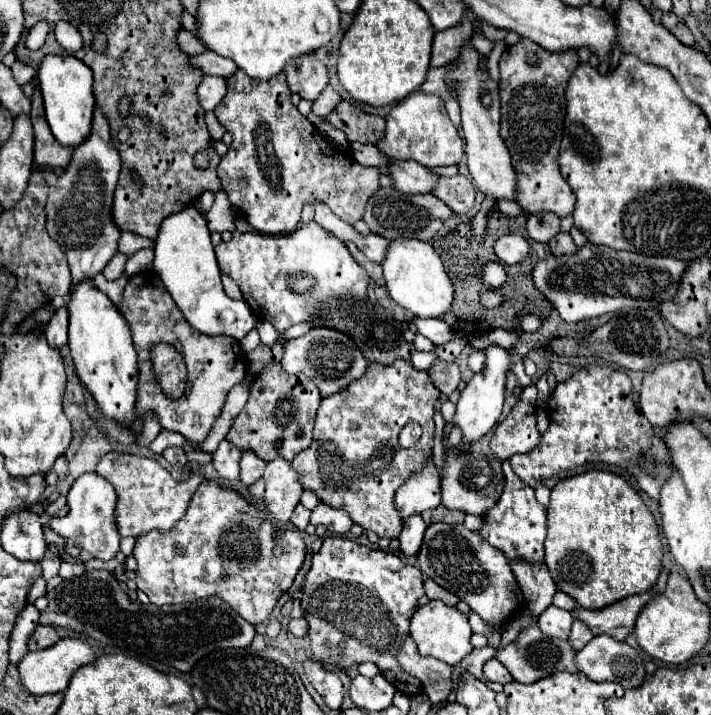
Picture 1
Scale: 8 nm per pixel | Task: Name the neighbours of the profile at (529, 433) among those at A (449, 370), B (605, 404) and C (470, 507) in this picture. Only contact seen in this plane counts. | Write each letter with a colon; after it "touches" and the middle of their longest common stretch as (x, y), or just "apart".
A: apart
B: touches (527, 451)
C: touches (496, 458)

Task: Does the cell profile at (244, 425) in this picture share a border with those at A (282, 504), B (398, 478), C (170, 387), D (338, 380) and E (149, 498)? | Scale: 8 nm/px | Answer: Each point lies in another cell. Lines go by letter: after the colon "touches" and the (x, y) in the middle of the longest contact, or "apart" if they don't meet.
A: touches (279, 457)
B: touches (311, 432)
C: apart
D: touches (304, 375)
E: apart

